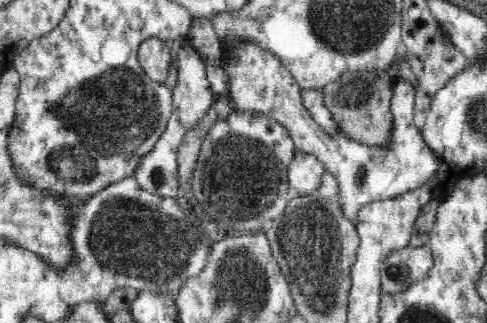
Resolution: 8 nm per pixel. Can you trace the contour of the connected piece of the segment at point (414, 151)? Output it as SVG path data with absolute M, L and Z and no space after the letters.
M240 46L223 70L229 78L229 98L236 109L256 110L271 116L290 130L295 150L318 157L326 170L334 173L340 185L340 203L348 219L357 222L361 204L399 197L428 185L440 174L442 163L424 142L421 130L415 125L416 89L404 79L395 82L392 96L392 113L395 129L391 146L378 148L362 144L344 132L330 136L311 116L302 102L300 85L282 65L279 58L259 46Z

